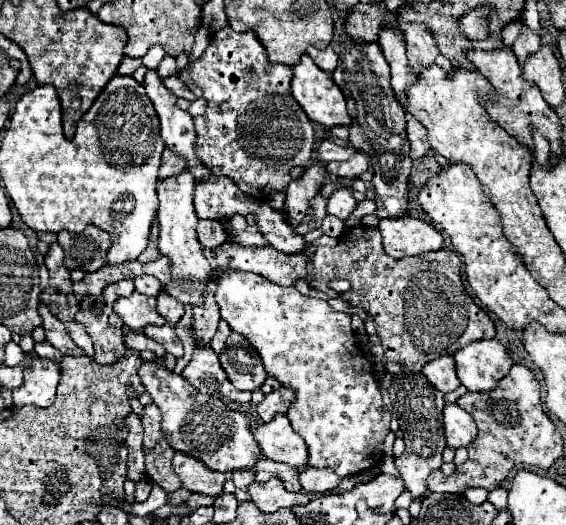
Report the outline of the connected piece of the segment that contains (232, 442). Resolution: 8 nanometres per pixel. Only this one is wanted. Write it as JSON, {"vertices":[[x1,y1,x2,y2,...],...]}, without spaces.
{"vertices":[[150,361,140,367,138,375,144,389,152,395,154,403,162,411,162,433,174,451,196,457,210,471,226,473,238,469,256,469,256,463,260,457,264,457,264,453,254,439,244,413,230,409,220,397,206,399,196,387,186,383,186,379]]}

